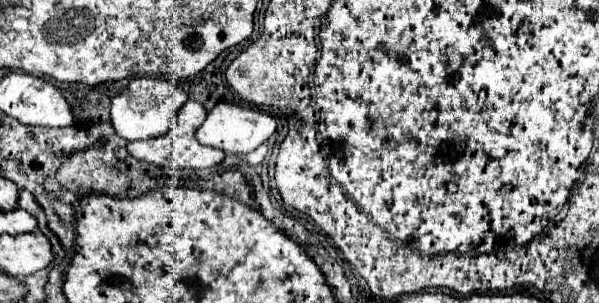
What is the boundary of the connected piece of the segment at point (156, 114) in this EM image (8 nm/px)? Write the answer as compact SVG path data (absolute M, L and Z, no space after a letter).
M133 78L129 86L111 100L111 124L125 140L147 140L163 136L169 130L171 118L187 102L187 94L163 78Z

